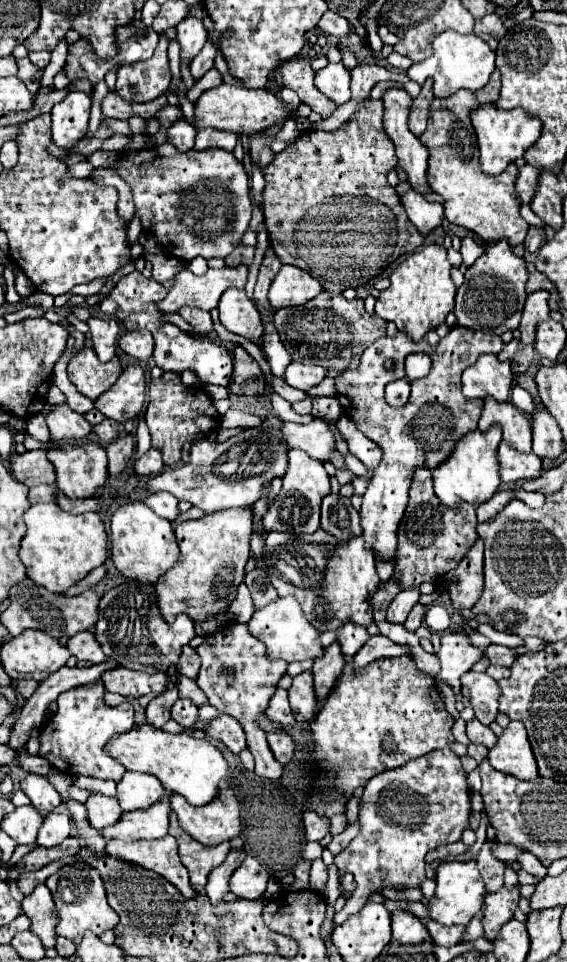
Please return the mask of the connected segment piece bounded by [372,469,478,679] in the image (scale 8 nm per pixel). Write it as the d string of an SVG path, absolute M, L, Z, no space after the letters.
M416 469L410 485L410 501L406 507L406 513L402 517L400 529L398 529L398 557L394 565L394 575L388 583L382 583L374 597L372 597L372 609L374 609L374 623L378 625L380 633L384 633L388 639L396 641L398 645L412 645L412 653L408 653L416 667L426 675L436 679L436 673L440 671L440 663L436 655L428 655L420 643L418 637L404 629L404 625L394 625L386 621L386 609L392 603L392 599L406 589L416 589L422 583L436 583L442 575L446 575L450 569L454 569L464 555L470 551L470 547L476 543L476 511L472 505L460 505L460 507L448 507L442 505L440 499L434 493L432 485L432 471L428 469Z

